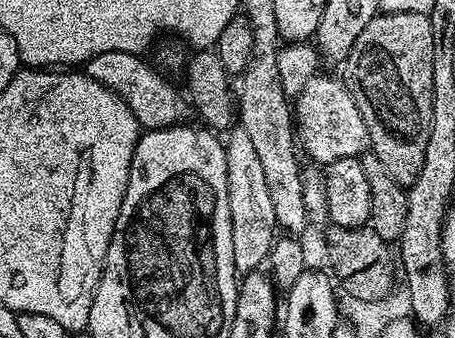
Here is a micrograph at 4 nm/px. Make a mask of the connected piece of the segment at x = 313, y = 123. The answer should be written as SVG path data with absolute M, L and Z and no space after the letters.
M325 72L315 74L306 81L292 106L297 141L303 151L306 149L310 153L311 160L319 164L341 158L357 158L367 153L370 141L370 133L366 131L360 108L356 108L356 100L352 100L345 81L335 78L329 78Z

